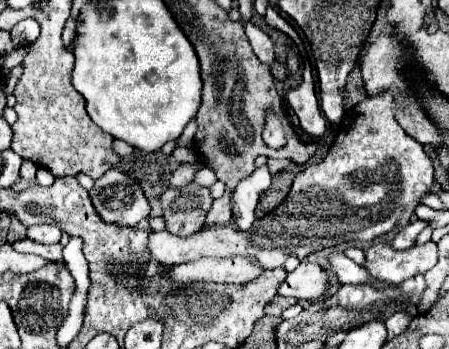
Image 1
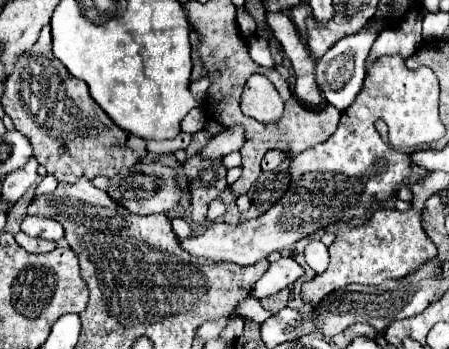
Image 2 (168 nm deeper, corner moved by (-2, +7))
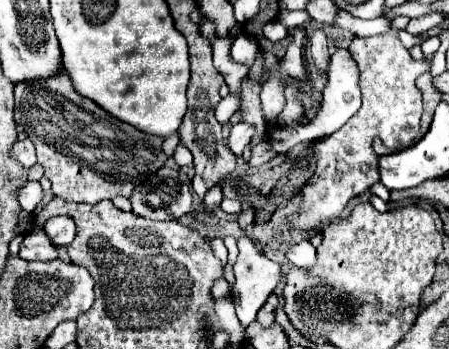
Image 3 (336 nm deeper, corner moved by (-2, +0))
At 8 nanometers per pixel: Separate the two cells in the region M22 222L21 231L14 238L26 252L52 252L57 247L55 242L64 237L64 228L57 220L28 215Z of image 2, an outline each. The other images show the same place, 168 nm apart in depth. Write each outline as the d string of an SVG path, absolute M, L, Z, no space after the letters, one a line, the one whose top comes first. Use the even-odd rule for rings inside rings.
M28 215L25 216L22 222L21 231L29 234L29 236L55 242L57 242L59 238L64 237L64 228L57 220Z
M22 231L15 233L14 238L21 248L24 248L26 252L30 253L52 252L57 247L55 241L32 237Z

